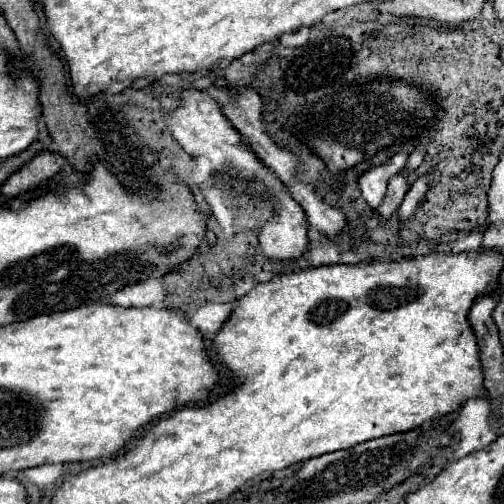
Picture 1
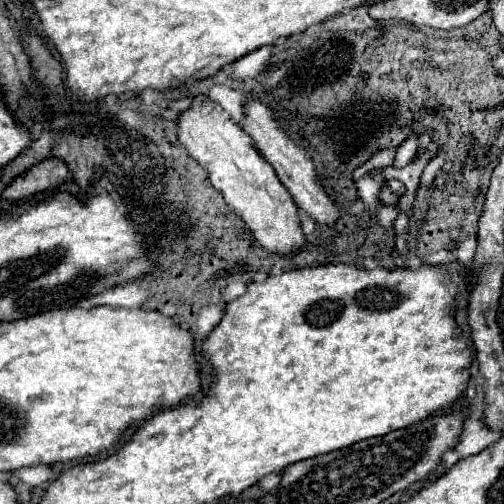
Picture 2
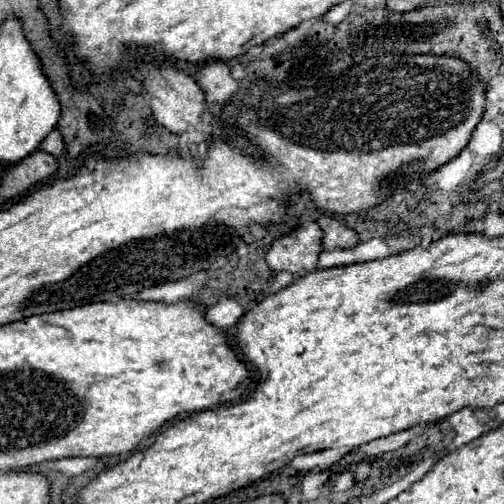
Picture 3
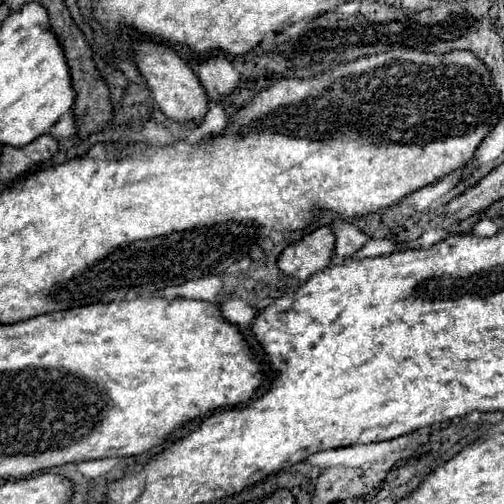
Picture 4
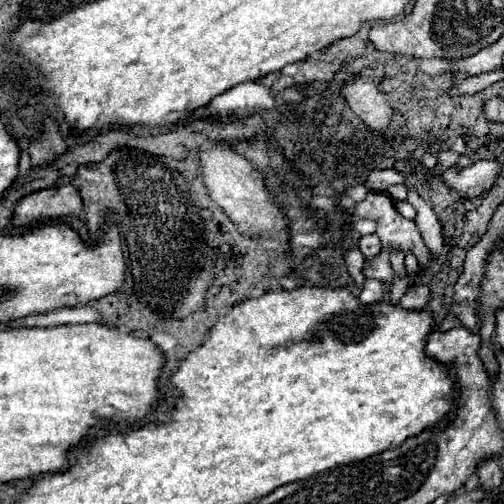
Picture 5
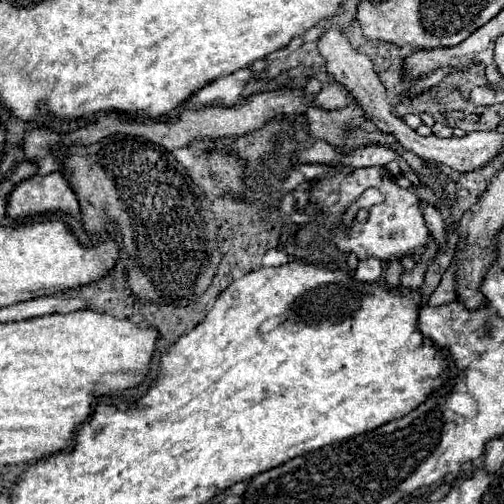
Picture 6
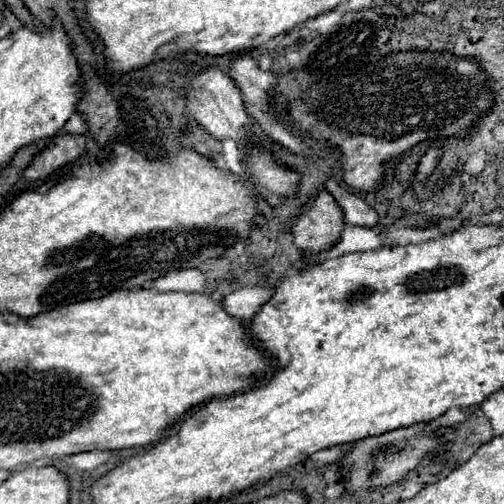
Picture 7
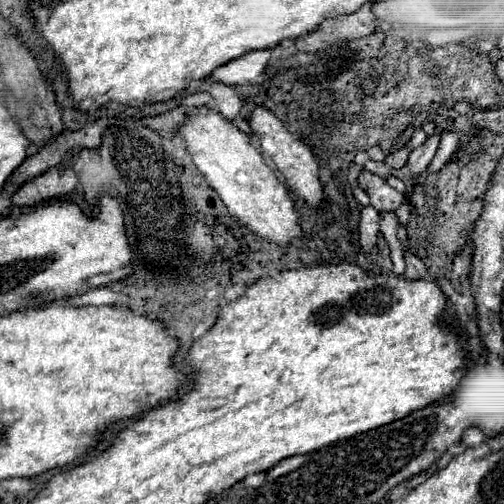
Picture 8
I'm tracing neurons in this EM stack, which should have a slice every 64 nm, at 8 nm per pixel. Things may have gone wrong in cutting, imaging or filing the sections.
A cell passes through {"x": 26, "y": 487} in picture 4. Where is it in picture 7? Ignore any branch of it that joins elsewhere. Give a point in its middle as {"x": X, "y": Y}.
{"x": 33, "y": 495}

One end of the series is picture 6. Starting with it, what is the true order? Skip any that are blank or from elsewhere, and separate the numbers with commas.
6, 5, 8, 2, 1, 7, 3, 4

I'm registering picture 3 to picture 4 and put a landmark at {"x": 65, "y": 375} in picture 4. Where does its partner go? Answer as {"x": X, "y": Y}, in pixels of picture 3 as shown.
{"x": 58, "y": 373}

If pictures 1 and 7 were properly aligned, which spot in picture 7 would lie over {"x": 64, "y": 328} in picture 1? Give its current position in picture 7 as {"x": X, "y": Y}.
{"x": 92, "y": 316}

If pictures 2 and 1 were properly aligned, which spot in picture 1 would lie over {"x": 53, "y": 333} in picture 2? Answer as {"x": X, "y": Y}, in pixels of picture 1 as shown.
{"x": 53, "y": 333}

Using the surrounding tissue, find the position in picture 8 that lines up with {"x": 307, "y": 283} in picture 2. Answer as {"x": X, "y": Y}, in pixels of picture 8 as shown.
{"x": 316, "y": 283}

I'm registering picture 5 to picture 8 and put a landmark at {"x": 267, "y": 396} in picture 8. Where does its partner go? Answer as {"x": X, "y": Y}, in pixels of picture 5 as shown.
{"x": 263, "y": 420}

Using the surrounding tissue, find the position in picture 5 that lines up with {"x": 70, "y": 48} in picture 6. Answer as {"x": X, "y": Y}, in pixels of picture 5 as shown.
{"x": 80, "y": 67}

